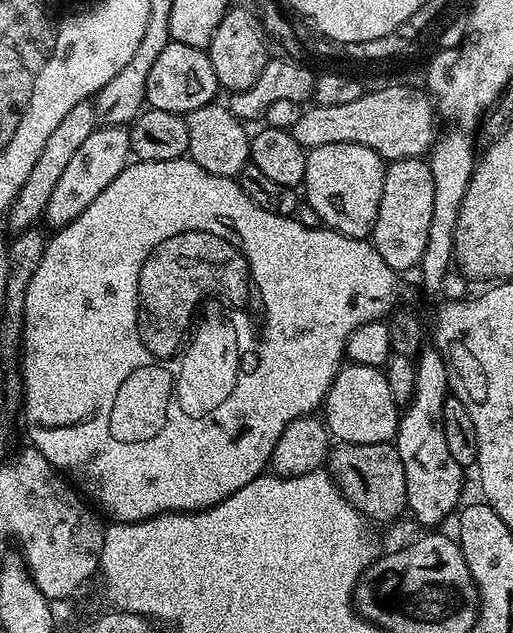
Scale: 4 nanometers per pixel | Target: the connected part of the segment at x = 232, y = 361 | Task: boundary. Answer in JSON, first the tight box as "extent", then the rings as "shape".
{"extent":[21,156,399,522],"shape":[[[184,156],[177,160],[165,160],[164,162],[132,161],[121,172],[121,176],[117,176],[113,180],[113,184],[109,184],[109,188],[105,188],[105,192],[101,192],[101,196],[97,196],[97,200],[93,200],[93,204],[89,204],[89,208],[85,208],[85,212],[81,212],[81,216],[77,216],[77,220],[73,220],[67,226],[58,227],[48,237],[47,247],[41,256],[41,264],[37,264],[37,272],[33,272],[33,280],[29,280],[29,288],[25,292],[25,308],[23,309],[23,345],[21,347],[23,400],[21,415],[23,414],[24,420],[27,421],[27,434],[31,437],[30,445],[39,450],[41,456],[45,456],[45,460],[49,460],[49,464],[53,464],[56,470],[66,475],[104,515],[112,514],[110,517],[116,522],[140,522],[158,514],[208,510],[210,506],[215,506],[221,500],[233,496],[233,492],[237,492],[237,488],[245,488],[245,484],[260,477],[268,469],[273,448],[277,448],[277,440],[281,440],[281,432],[285,432],[285,428],[293,420],[306,418],[324,405],[324,398],[330,392],[336,376],[344,365],[347,341],[351,333],[361,324],[386,319],[396,309],[395,293],[399,290],[399,282],[395,278],[398,278],[396,270],[389,268],[389,264],[385,264],[385,260],[381,260],[381,256],[370,241],[362,238],[350,238],[337,233],[336,230],[320,227],[307,228],[299,223],[294,216],[276,214],[273,210],[261,208],[257,204],[253,204],[253,200],[239,187],[235,178],[213,176],[209,172],[205,172],[205,168],[192,162],[190,157]]]}

